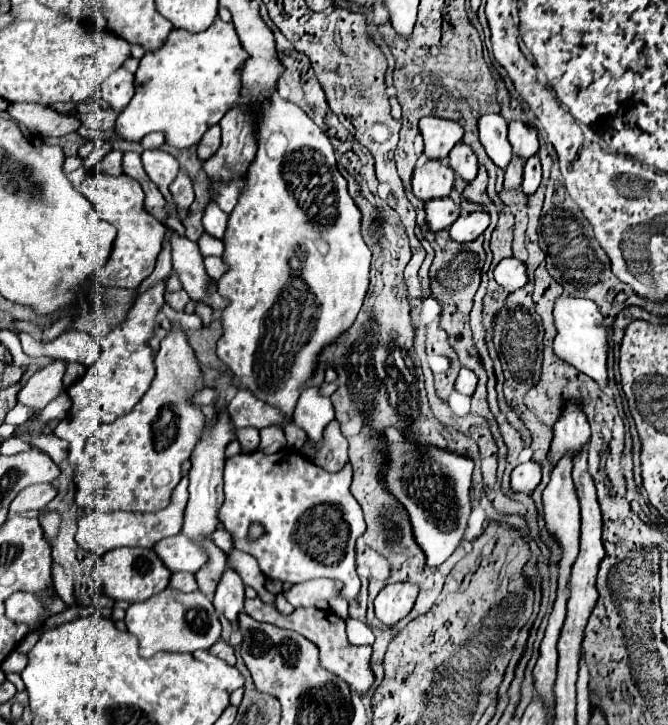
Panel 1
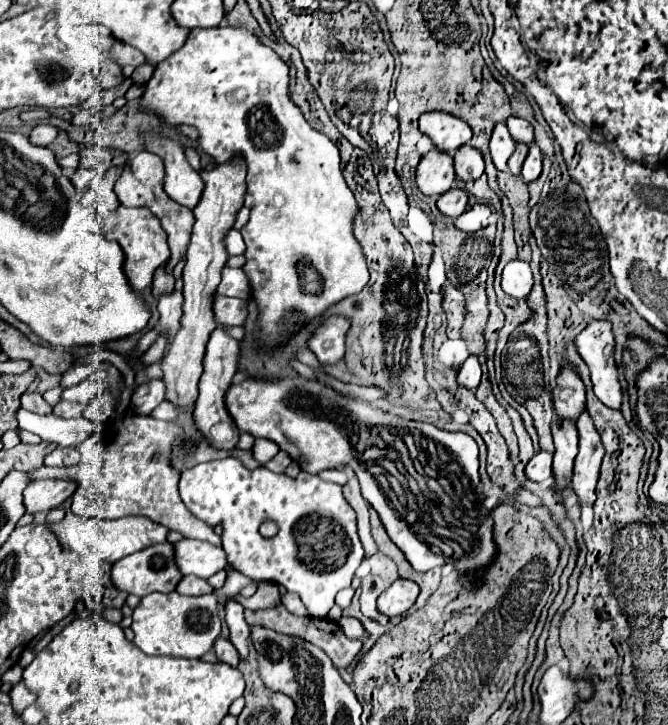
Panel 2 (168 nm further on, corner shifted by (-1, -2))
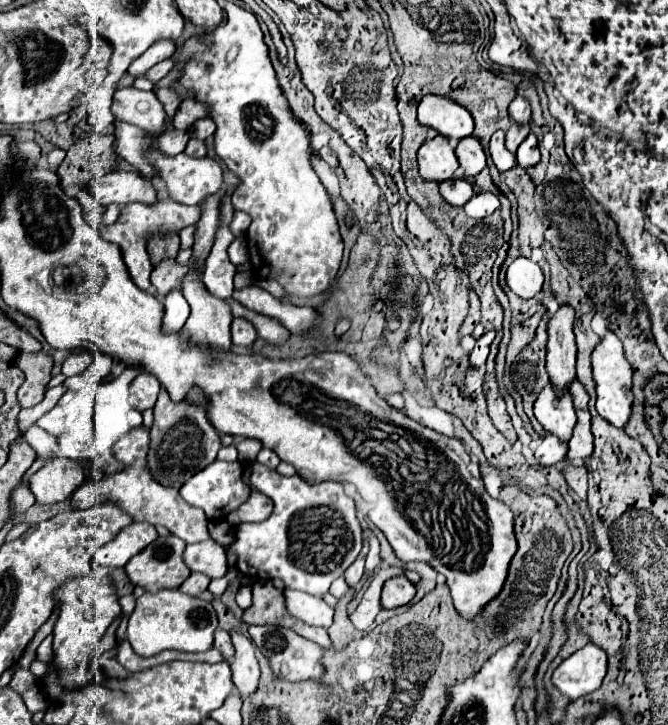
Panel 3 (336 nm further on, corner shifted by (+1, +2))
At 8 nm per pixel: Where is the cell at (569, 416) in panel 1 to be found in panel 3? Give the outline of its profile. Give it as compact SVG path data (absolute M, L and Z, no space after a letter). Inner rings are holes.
M560 307L548 321L548 355L546 369L556 393L570 387L576 377L576 341L574 341L574 309Z

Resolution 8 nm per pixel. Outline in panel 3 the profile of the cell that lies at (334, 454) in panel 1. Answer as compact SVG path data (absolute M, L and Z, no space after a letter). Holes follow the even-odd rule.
M364 545L364 549L362 549L362 553L358 555L358 559L346 569L346 573L344 573L344 579L346 579L346 583L348 583L348 587L352 589L360 579L362 579L362 573L364 573L364 559L366 559L366 553L368 553L368 547Z

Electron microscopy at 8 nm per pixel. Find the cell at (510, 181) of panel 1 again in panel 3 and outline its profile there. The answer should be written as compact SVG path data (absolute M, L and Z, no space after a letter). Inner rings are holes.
M514 123L514 125L506 131L506 147L508 147L508 151L514 153L514 151L518 149L518 145L526 139L528 133L530 133L530 127L528 127L528 125L524 127L524 125L516 125L516 123Z

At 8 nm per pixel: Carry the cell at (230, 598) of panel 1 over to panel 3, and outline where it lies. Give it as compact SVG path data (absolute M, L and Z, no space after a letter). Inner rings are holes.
M232 631L230 635L232 635L234 647L236 647L236 653L230 661L232 681L234 681L236 691L242 695L242 699L246 699L246 697L250 697L250 693L254 693L254 689L258 689L260 667L254 657L254 647L252 647L250 639L238 631Z

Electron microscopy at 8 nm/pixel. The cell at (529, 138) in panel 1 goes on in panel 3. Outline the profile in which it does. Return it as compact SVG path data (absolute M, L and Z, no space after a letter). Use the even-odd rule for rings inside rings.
M516 95L514 101L510 103L510 117L518 125L528 125L528 121L530 121L530 103L522 95Z

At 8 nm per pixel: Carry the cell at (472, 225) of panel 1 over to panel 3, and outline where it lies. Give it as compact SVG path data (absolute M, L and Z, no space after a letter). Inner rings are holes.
M476 193L466 205L464 205L464 211L468 217L474 217L474 219L484 219L488 215L492 215L496 209L500 207L500 201L494 193Z

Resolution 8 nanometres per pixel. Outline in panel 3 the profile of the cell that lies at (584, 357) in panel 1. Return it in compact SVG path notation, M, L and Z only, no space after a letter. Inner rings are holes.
M608 331L608 335L594 349L592 369L594 369L594 381L596 381L596 393L598 393L596 409L598 409L600 417L618 429L624 429L628 425L630 415L632 415L632 403L634 403L632 373L634 371L632 371L632 365L628 363L628 359L624 357L624 349L622 349L620 339L612 331Z

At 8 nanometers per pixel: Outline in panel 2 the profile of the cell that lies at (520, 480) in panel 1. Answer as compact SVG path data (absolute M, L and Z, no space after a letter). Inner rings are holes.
M540 451L526 465L526 477L534 483L546 483L552 477L552 453Z

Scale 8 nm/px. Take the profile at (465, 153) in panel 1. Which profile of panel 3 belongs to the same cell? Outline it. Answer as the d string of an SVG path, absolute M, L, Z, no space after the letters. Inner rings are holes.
M476 137L460 139L460 143L456 147L456 157L466 171L466 177L474 177L486 167L486 155Z

